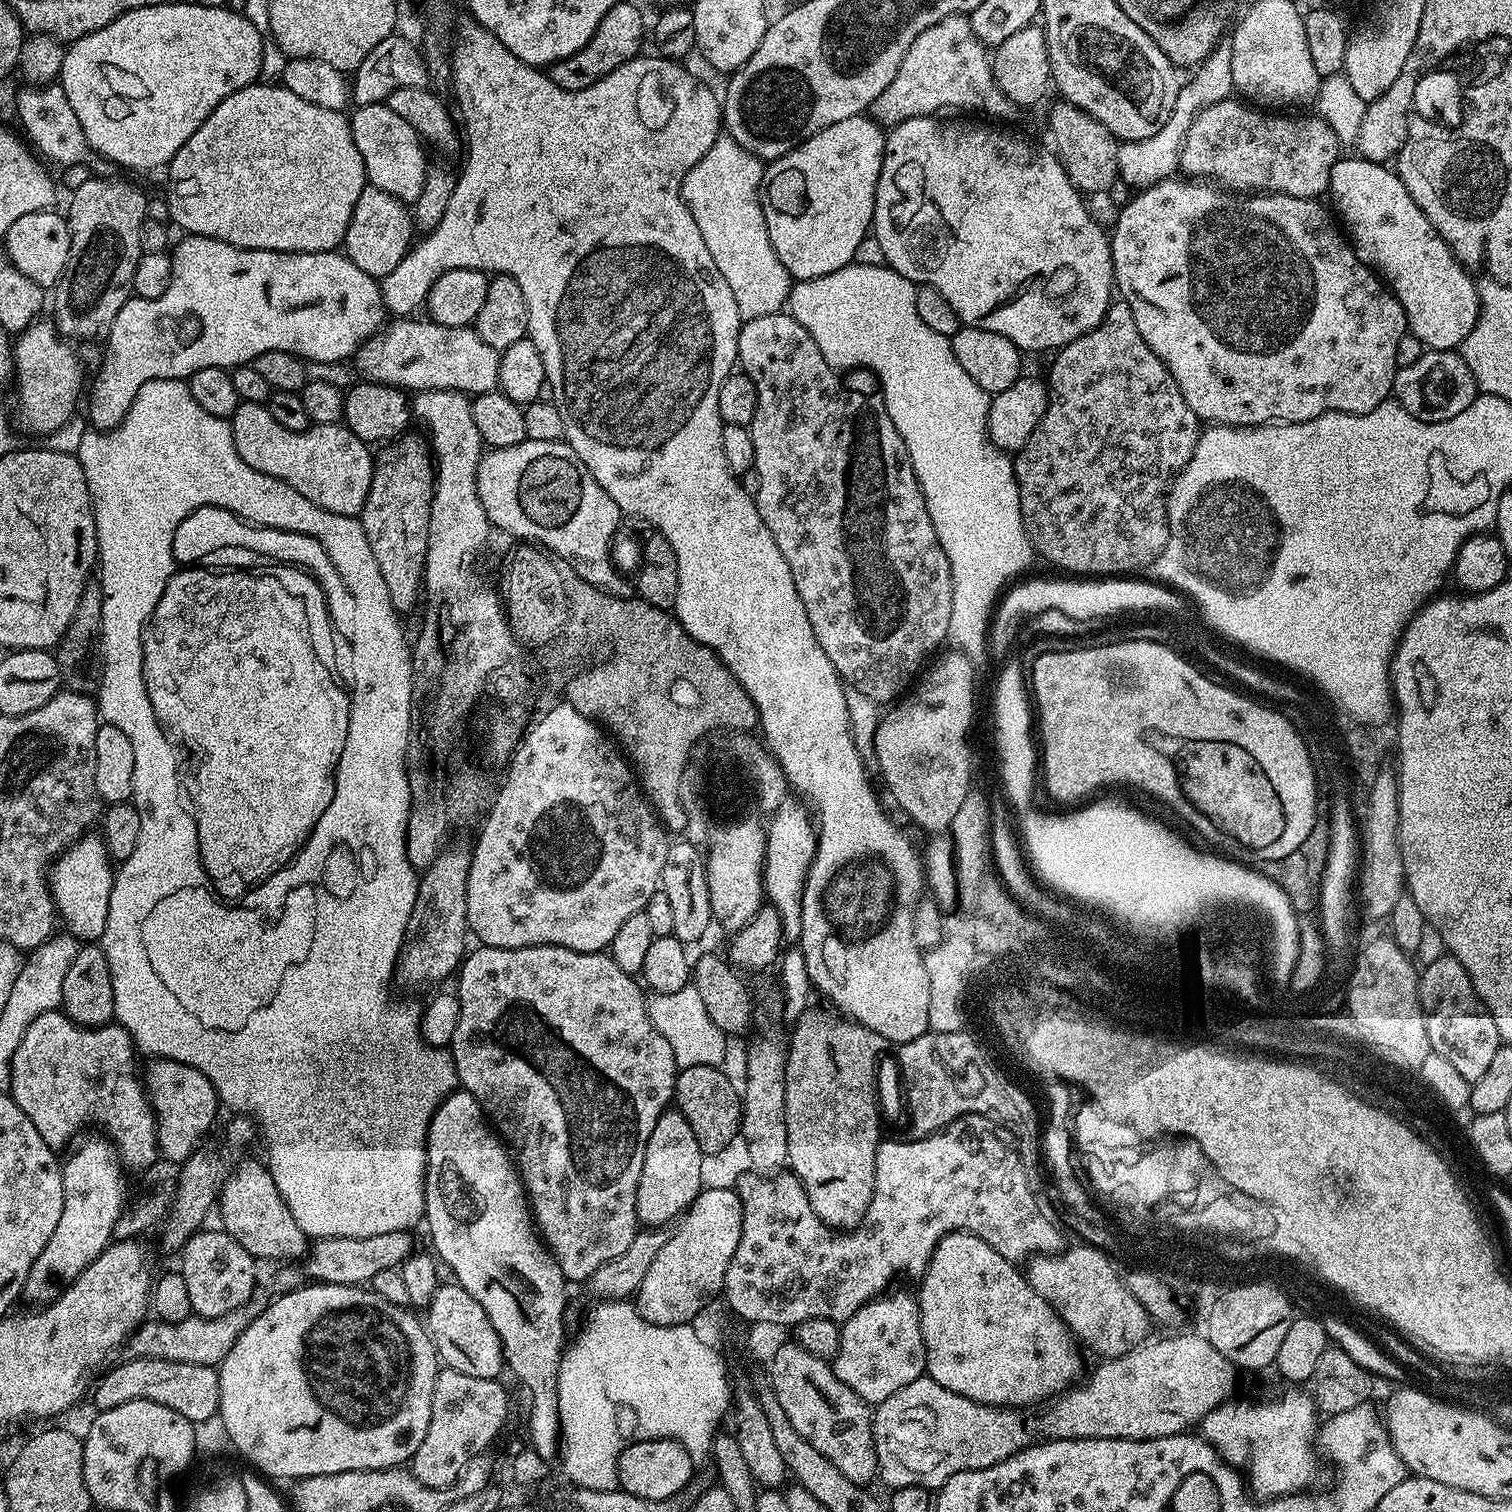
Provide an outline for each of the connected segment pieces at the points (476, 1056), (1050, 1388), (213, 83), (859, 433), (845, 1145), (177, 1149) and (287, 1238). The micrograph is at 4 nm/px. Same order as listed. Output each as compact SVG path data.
M549 944L530 946L529 948L490 948L487 946L476 946L473 952L471 949L465 955L458 969L459 976L460 988L458 987L458 995L460 998L460 1013L458 1014L458 1030L454 1030L454 1038L450 1045L459 1087L463 1091L469 1092L478 1101L482 1106L485 1116L488 1117L489 1121L494 1125L495 1131L499 1133L505 1145L510 1149L511 1155L514 1157L516 1171L520 1173L520 1181L524 1184L524 1190L528 1197L534 1223L539 1235L542 1237L544 1243L547 1244L549 1252L555 1256L565 1281L591 1281L592 1275L602 1266L606 1266L606 1262L618 1258L618 1254L626 1254L626 1250L630 1250L630 1242L634 1242L634 1238L636 1237L638 1231L636 1195L638 1194L638 1178L642 1174L642 1158L646 1154L646 1142L650 1138L650 1134L654 1131L654 1122L658 1122L661 1114L673 1103L676 1094L676 1073L678 1069L676 1067L674 1052L670 1050L670 1044L666 1042L666 1038L662 1038L662 1034L658 1034L658 1030L650 1022L646 992L638 983L637 977L626 974L626 970L621 970L618 962L614 962L611 955L605 954L604 952L575 952L569 948L559 948L558 946L550 946Z
M951 1232L940 1239L934 1254L928 1260L928 1269L918 1280L918 1284L920 1284L918 1303L920 1305L922 1342L926 1346L926 1362L928 1363L926 1375L934 1382L938 1382L938 1386L946 1386L946 1390L954 1390L954 1394L962 1394L962 1398L970 1398L974 1402L989 1404L995 1408L1011 1406L1023 1409L1025 1406L1039 1405L1073 1387L1081 1379L1080 1352L1076 1349L1078 1347L1077 1341L1068 1331L1068 1327L1064 1325L1064 1321L1060 1319L1060 1315L1046 1302L1046 1298L1042 1298L1042 1294L1038 1294L1034 1290L1034 1286L1030 1286L1027 1275L1021 1269L1019 1272L1016 1268L1019 1267L1013 1261L1002 1258L1002 1254L998 1254L998 1250L994 1250L994 1246L986 1246L986 1242L982 1242L982 1238L969 1232Z
M161 2L158 6L132 8L128 12L123 12L118 18L114 18L114 22L102 26L102 30L94 30L94 34L86 34L82 38L71 41L71 43L67 45L64 53L64 61L62 62L62 70L60 71L58 82L62 86L62 90L66 90L66 98L70 98L70 107L74 109L74 114L78 114L78 122L82 122L82 130L84 131L86 142L92 148L93 153L95 153L97 157L105 156L110 163L121 164L124 168L163 169L174 158L174 154L178 154L178 150L182 150L182 146L186 146L186 138L190 138L190 134L194 134L194 130L198 130L198 126L202 126L202 122L206 122L206 118L210 118L210 114L214 110L214 106L218 106L218 102L230 98L230 94L234 94L246 86L257 83L257 81L261 79L260 67L262 66L262 58L264 57L265 43L265 37L244 17L243 11L236 10L236 12L231 12L228 8L215 8L212 4L168 4L168 2Z
M787 311L771 312L753 320L744 320L740 325L736 354L739 367L750 378L750 382L754 382L754 390L758 390L758 410L754 410L754 418L750 425L754 438L754 462L758 470L758 494L754 498L758 514L762 522L766 522L766 530L774 534L774 542L778 550L782 550L782 558L786 558L786 566L790 566L794 586L798 590L798 598L802 598L802 606L806 606L806 618L810 618L814 638L818 638L818 646L826 650L826 658L830 658L840 679L851 691L870 698L876 705L891 705L913 683L917 673L925 667L929 659L927 656L943 640L949 639L948 627L952 605L950 562L934 530L934 522L928 513L920 483L916 481L908 451L902 442L902 434L898 434L894 422L890 422L890 414L886 410L883 399L876 394L863 396L862 393L847 388L836 377L839 376L837 369L831 368L826 358L822 358L822 350L818 350L814 338L806 334L806 326L799 324Z
M815 1006L809 1007L807 1011L791 1025L792 1037L786 1044L786 1055L784 1057L784 1121L786 1122L786 1150L788 1151L787 1167L802 1182L806 1190L806 1198L810 1198L810 1206L814 1206L814 1214L822 1218L822 1222L833 1230L851 1230L860 1225L862 1218L870 1204L872 1190L874 1188L874 1158L882 1139L880 1133L880 1122L882 1123L881 1108L877 1103L876 1070L877 1064L886 1052L886 1041L874 1030L857 1024L856 1021L847 1019L835 1011L823 1012Z
M159 1058L149 1061L148 1069L145 1072L143 1069L142 1080L156 1114L156 1146L163 1159L165 1156L173 1166L179 1166L201 1147L200 1139L216 1120L216 1091L206 1074L194 1070L194 1066Z
M246 1158L241 1159L239 1163L235 1165L234 1170L229 1171L228 1176L224 1179L224 1183L220 1186L220 1191L218 1193L218 1212L220 1208L220 1220L222 1223L223 1231L227 1232L229 1236L235 1238L238 1242L238 1246L242 1246L246 1249L251 1256L256 1257L257 1261L264 1262L264 1260L288 1260L284 1262L292 1262L295 1256L303 1257L307 1253L310 1247L309 1237L305 1236L304 1231L298 1226L298 1222L294 1222L294 1218L290 1214L290 1210L286 1206L286 1202L282 1198L282 1194L278 1194L278 1186L274 1182L272 1173L267 1165L267 1163L261 1162L260 1164L256 1160L246 1160Z

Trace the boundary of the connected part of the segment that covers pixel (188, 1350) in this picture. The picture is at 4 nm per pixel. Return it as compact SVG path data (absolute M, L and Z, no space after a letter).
M249 1302L218 1318L206 1318L195 1314L188 1316L182 1322L148 1318L128 1337L126 1348L129 1348L132 1356L149 1356L163 1360L216 1366L224 1359L226 1353L234 1346L234 1342L243 1334L246 1326L250 1326L250 1322L260 1311L262 1311L261 1305Z

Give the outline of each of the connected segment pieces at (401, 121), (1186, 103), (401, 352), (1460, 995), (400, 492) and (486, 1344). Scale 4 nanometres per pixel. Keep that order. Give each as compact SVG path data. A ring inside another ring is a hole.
M387 103L361 104L355 111L350 116L354 146L358 146L358 154L362 154L368 184L386 190L386 194L394 194L394 198L399 200L415 202L418 194L422 194L424 176L430 167L429 161L424 161L426 148L420 135L412 129L410 122L406 122L406 118L398 118Z
M1228 38L1221 39L1204 63L1193 71L1196 73L1193 74L1192 80L1185 79L1181 83L1178 90L1178 102L1174 102L1174 110L1170 114L1166 126L1162 126L1162 130L1158 130L1158 134L1154 134L1150 138L1118 143L1118 170L1121 181L1125 180L1132 190L1143 190L1169 179L1177 171L1184 139L1196 115L1206 106L1227 100L1233 95L1232 75L1230 74L1231 61L1232 41Z
M396 318L387 326L380 329L376 335L365 340L356 349L354 363L361 372L365 381L373 384L390 384L394 388L409 390L413 393L433 392L434 390L450 390L451 392L463 392L473 397L481 396L484 392L497 391L500 379L500 352L497 349L486 346L482 338L478 338L475 327L455 328L454 326L442 326L432 323L431 319L416 320L420 318Z
M1445 954L1442 958L1423 965L1418 972L1418 998L1420 1009L1426 1018L1426 1034L1430 1038L1432 1050L1449 1060L1469 1084L1476 1084L1478 1078L1486 1074L1502 1041L1490 1010L1486 1010L1486 1006L1478 998L1474 982L1470 982L1470 974L1466 974L1462 962Z
M401 435L379 449L372 469L372 481L358 522L370 542L370 554L386 578L390 602L398 614L405 614L422 600L424 563L430 534L430 510L434 461L430 444L423 435Z
M455 1282L441 1283L439 1290L426 1309L426 1327L432 1344L436 1347L436 1355L443 1367L458 1370L458 1374L471 1374L473 1378L497 1379L505 1371L504 1347L500 1345L494 1326L490 1326L490 1318L486 1318L486 1310L478 1306L475 1298L470 1298L466 1290Z

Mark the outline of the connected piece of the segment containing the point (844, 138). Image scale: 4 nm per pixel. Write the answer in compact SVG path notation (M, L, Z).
M861 114L854 118L846 118L843 122L834 122L834 126L826 126L826 130L818 130L818 134L814 134L814 138L806 138L806 142L802 142L797 148L790 150L782 158L771 161L765 167L760 205L766 218L766 230L770 234L770 242L774 246L774 254L778 254L782 266L786 266L793 281L822 278L822 274L834 274L834 270L842 270L847 264L853 263L855 250L861 245L862 240L870 235L874 202L876 201L876 187L882 170L885 139L885 129L877 124L871 115Z

